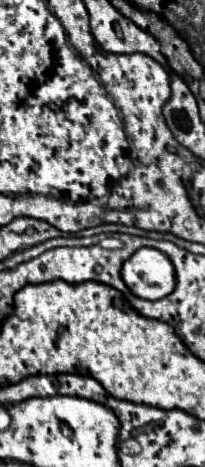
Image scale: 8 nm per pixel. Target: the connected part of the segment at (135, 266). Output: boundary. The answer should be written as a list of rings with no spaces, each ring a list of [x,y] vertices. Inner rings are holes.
[[[152,247],[138,249],[124,265],[122,279],[136,297],[162,299],[176,287],[176,273],[170,259]]]

